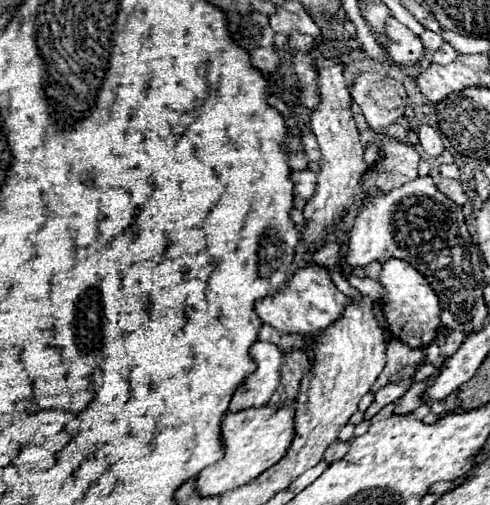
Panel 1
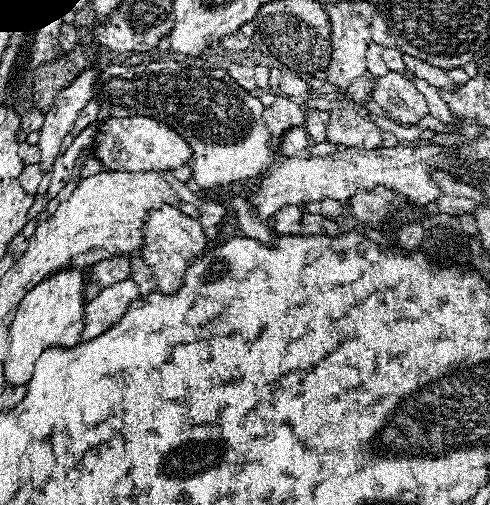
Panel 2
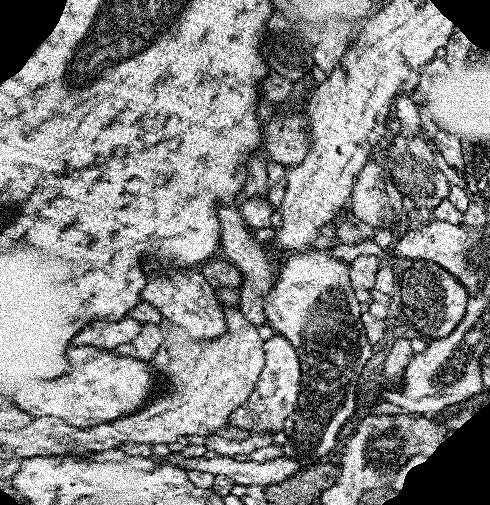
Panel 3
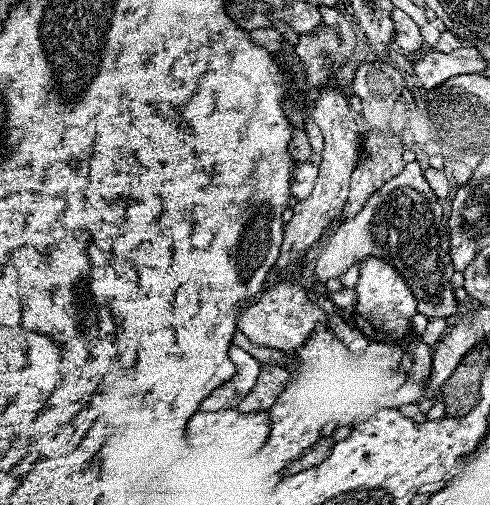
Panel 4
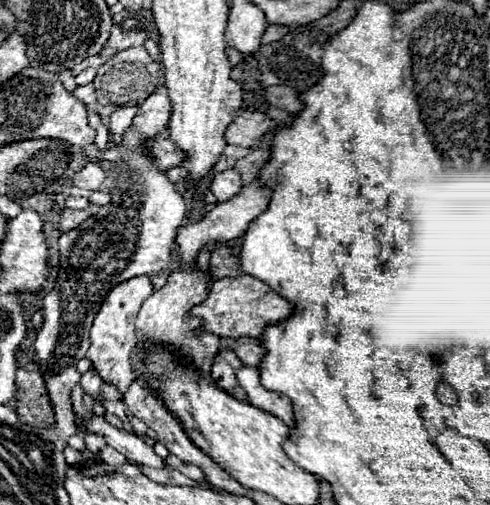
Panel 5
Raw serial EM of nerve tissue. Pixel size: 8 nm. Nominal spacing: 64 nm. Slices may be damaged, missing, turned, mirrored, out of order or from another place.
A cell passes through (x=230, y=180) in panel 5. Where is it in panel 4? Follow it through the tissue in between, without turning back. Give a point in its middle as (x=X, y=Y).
(x=305, y=177)

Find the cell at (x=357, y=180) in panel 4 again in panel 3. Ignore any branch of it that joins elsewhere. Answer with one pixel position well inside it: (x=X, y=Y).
(x=363, y=277)

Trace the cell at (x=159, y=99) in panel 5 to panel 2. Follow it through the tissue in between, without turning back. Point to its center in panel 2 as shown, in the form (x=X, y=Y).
(x=349, y=126)

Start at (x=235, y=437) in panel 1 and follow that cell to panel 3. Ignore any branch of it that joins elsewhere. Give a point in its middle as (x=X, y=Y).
(x=100, y=386)

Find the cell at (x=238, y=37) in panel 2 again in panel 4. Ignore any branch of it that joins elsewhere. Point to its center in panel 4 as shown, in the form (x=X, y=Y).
(x=463, y=174)

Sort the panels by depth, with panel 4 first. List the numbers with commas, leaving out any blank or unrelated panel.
4, 1, 2, 3, 5

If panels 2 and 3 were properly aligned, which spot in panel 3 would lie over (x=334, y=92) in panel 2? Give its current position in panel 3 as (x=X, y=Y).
(x=400, y=238)

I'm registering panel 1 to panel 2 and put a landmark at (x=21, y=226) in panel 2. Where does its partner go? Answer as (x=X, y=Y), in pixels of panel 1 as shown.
(x=357, y=439)

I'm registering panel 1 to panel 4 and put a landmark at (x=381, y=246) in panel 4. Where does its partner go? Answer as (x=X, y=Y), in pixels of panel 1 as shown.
(x=404, y=249)

